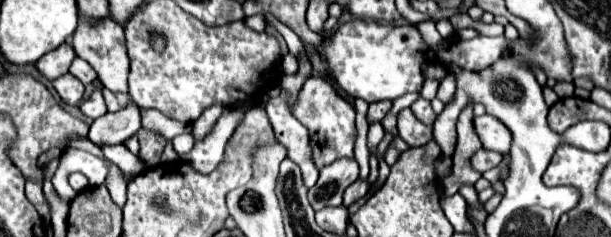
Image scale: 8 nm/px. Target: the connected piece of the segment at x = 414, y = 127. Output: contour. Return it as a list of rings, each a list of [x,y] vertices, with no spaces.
[[[410,108],[400,112],[398,132],[400,132],[400,138],[408,146],[426,146],[428,142],[434,140],[432,126],[426,126],[424,122],[418,122],[418,118],[414,118],[414,112]]]

